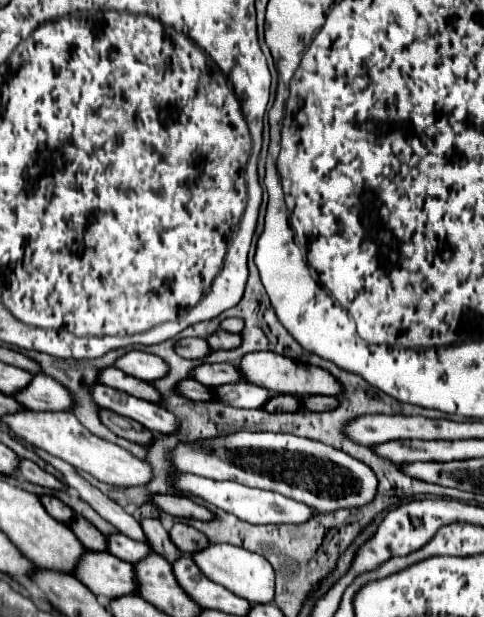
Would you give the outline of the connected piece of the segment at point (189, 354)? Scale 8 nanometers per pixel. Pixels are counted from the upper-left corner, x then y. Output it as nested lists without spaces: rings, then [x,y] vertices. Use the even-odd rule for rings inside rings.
[[[178,339],[174,351],[184,359],[202,359],[210,353],[210,347],[204,343],[204,339]]]

